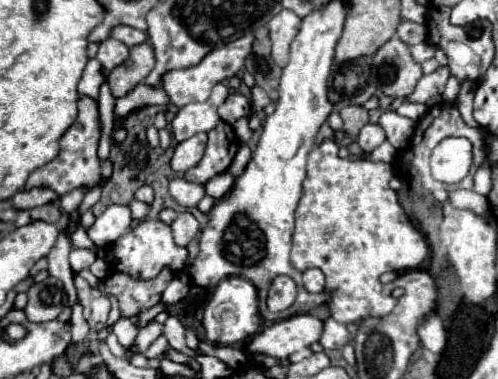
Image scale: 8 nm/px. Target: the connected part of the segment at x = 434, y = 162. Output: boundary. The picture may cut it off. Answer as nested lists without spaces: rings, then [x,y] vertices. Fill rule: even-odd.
[[[464,137],[441,140],[431,154],[431,174],[443,184],[461,182],[473,164],[472,145]]]

